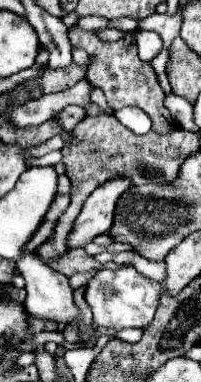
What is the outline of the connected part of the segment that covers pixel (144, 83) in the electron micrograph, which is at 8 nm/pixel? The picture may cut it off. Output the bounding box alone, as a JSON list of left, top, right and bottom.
[70,30,176,134]

